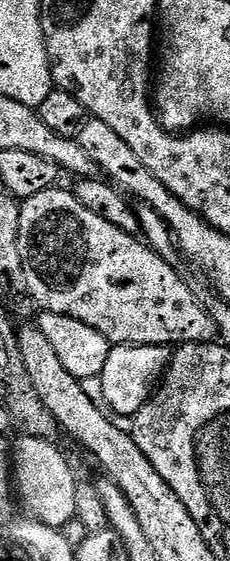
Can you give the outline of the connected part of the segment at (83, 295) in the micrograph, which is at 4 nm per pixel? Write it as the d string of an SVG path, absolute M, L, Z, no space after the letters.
M54 187L29 197L21 205L19 219L19 253L22 256L24 288L28 296L44 312L67 315L95 327L113 345L164 345L180 347L205 343L214 336L213 320L197 302L189 285L144 240L99 219L95 211L87 211L68 188Z

